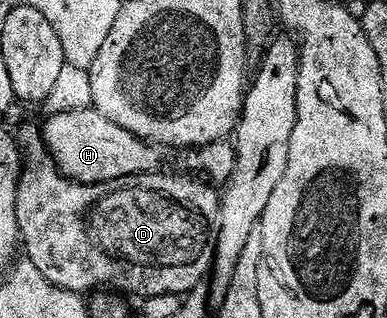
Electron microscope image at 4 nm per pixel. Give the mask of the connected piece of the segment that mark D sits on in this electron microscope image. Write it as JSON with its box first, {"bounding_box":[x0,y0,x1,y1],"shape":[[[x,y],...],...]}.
{"bounding_box":[16,123,222,301],"shape":[[[32,123],[26,124],[21,129],[20,135],[18,131],[18,142],[23,163],[20,172],[20,184],[16,190],[16,212],[18,213],[18,225],[20,226],[20,239],[22,240],[23,250],[24,247],[28,250],[27,262],[34,264],[38,269],[38,273],[42,273],[42,277],[46,277],[46,281],[50,281],[67,291],[96,293],[101,289],[111,289],[113,292],[123,293],[125,296],[141,295],[140,299],[145,301],[163,295],[187,296],[201,286],[200,282],[203,279],[205,282],[209,278],[216,257],[216,236],[218,234],[220,204],[222,202],[221,192],[211,182],[200,177],[193,177],[188,173],[168,176],[164,176],[164,173],[149,173],[122,177],[118,181],[110,181],[109,183],[75,183],[73,179],[68,179],[65,175],[60,174],[60,168],[56,166],[55,160],[52,159],[52,154],[44,143],[44,132],[39,126],[36,125],[35,127]]]}

